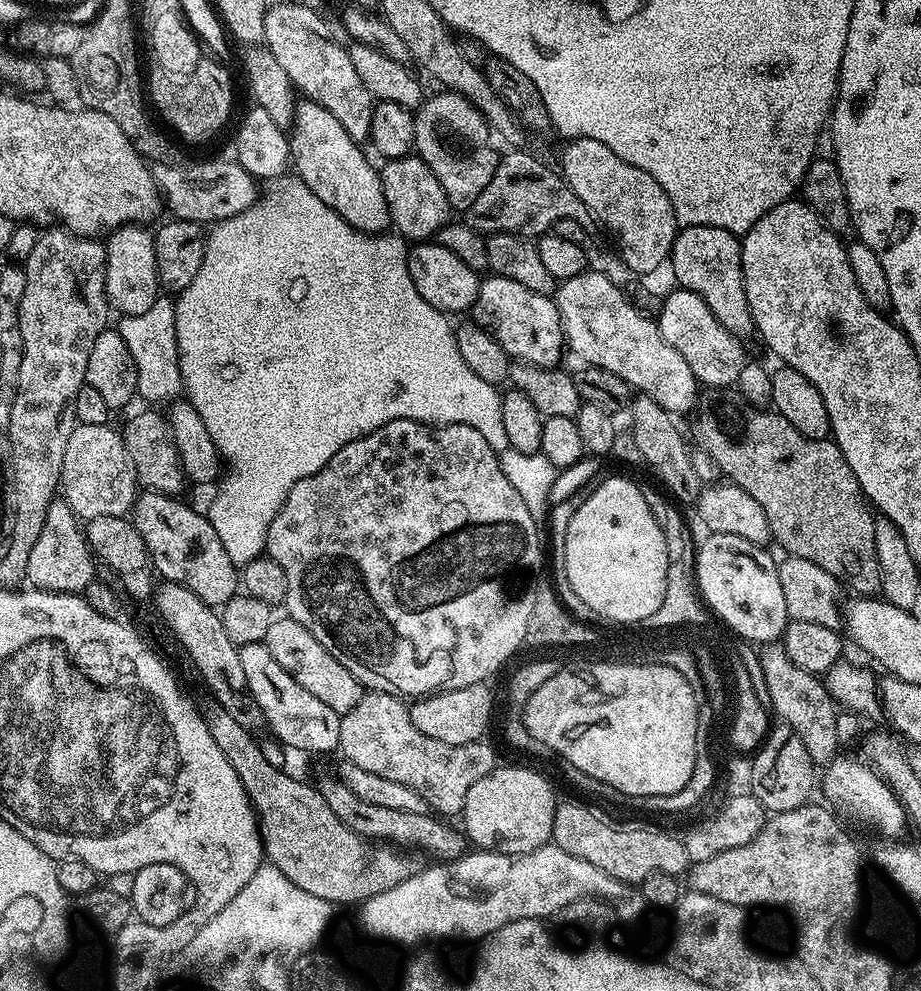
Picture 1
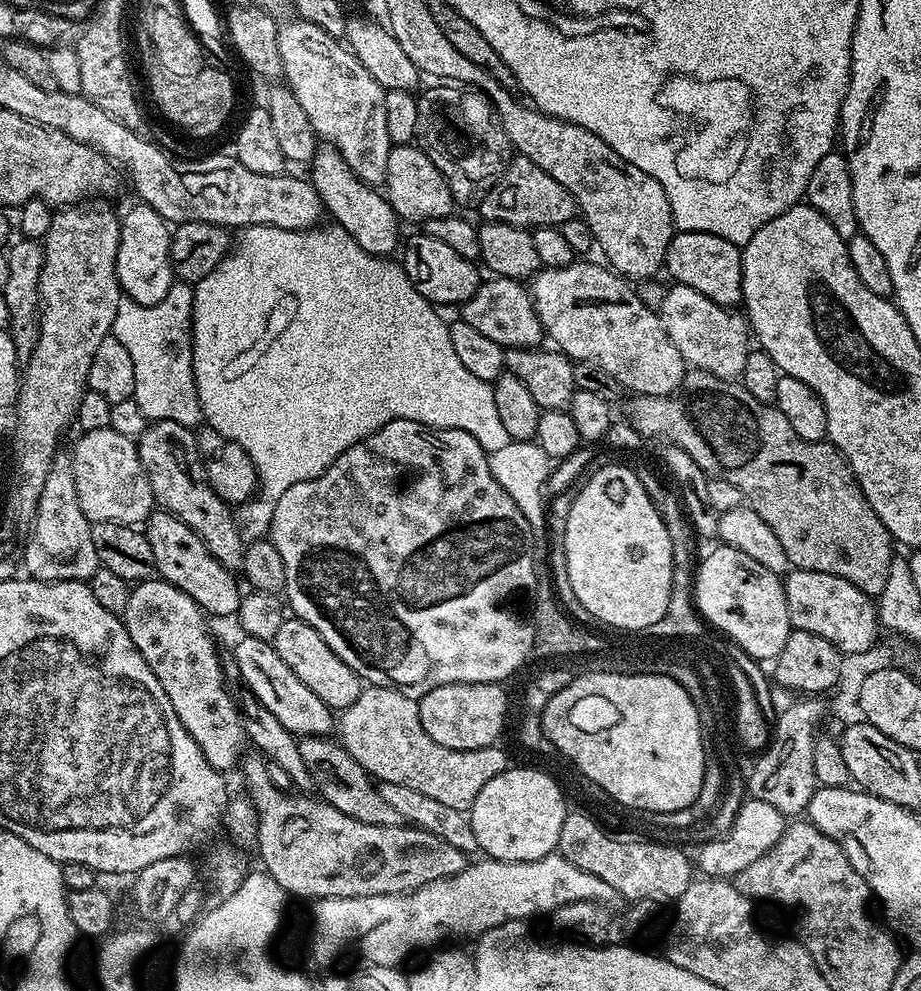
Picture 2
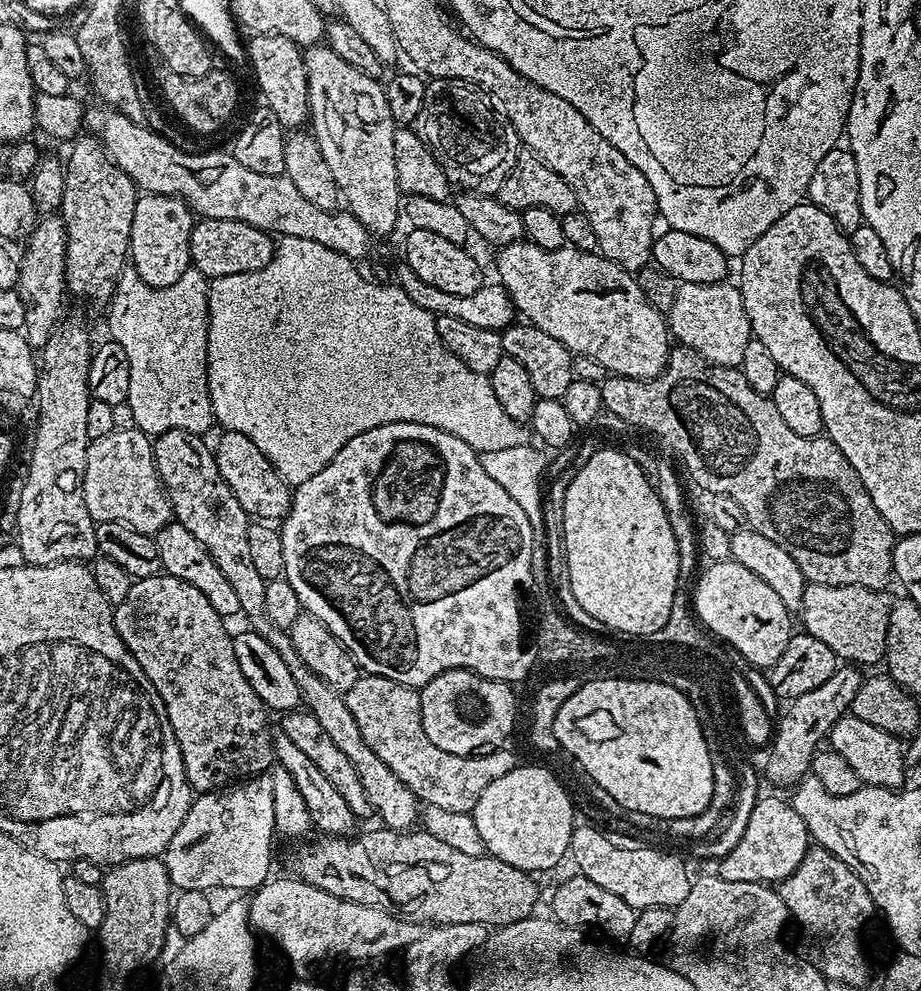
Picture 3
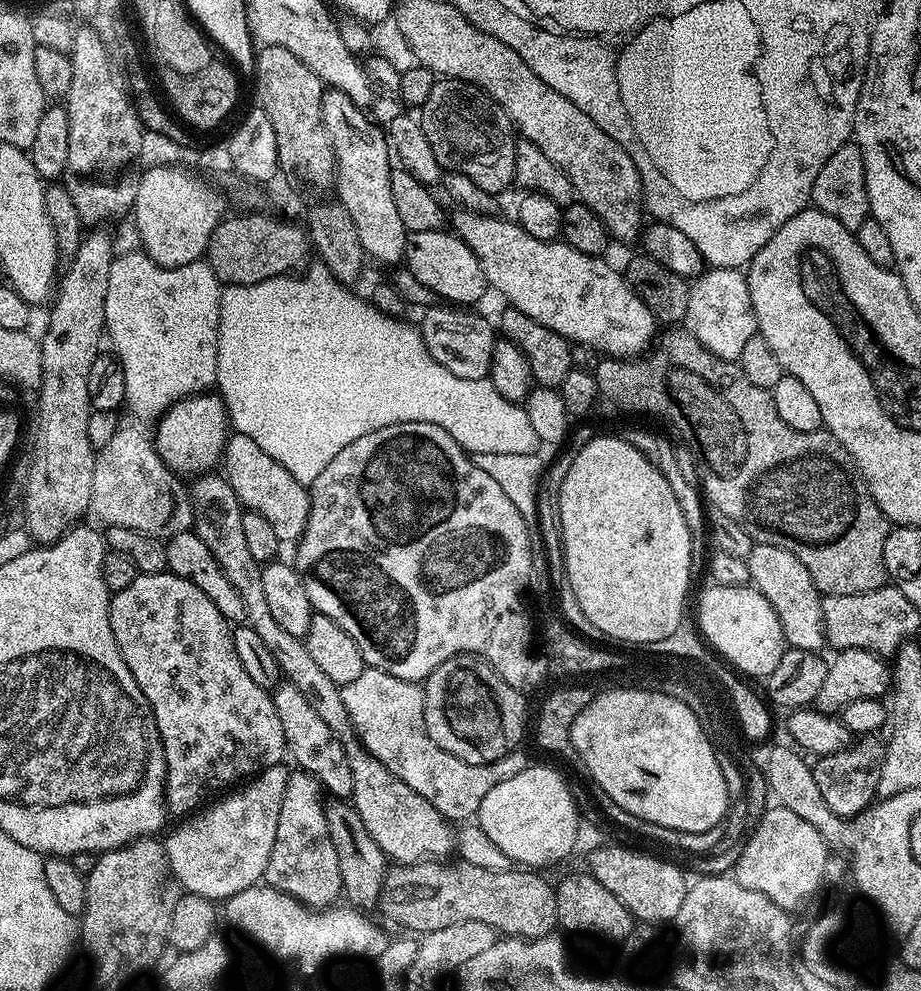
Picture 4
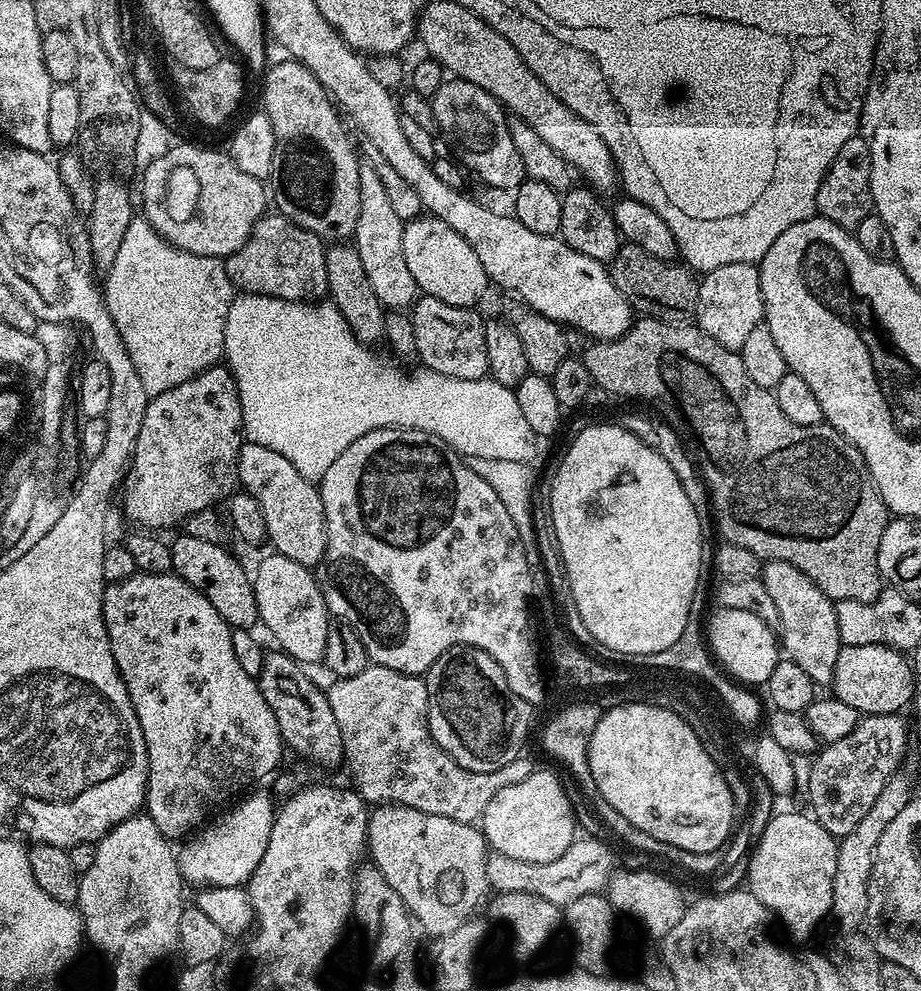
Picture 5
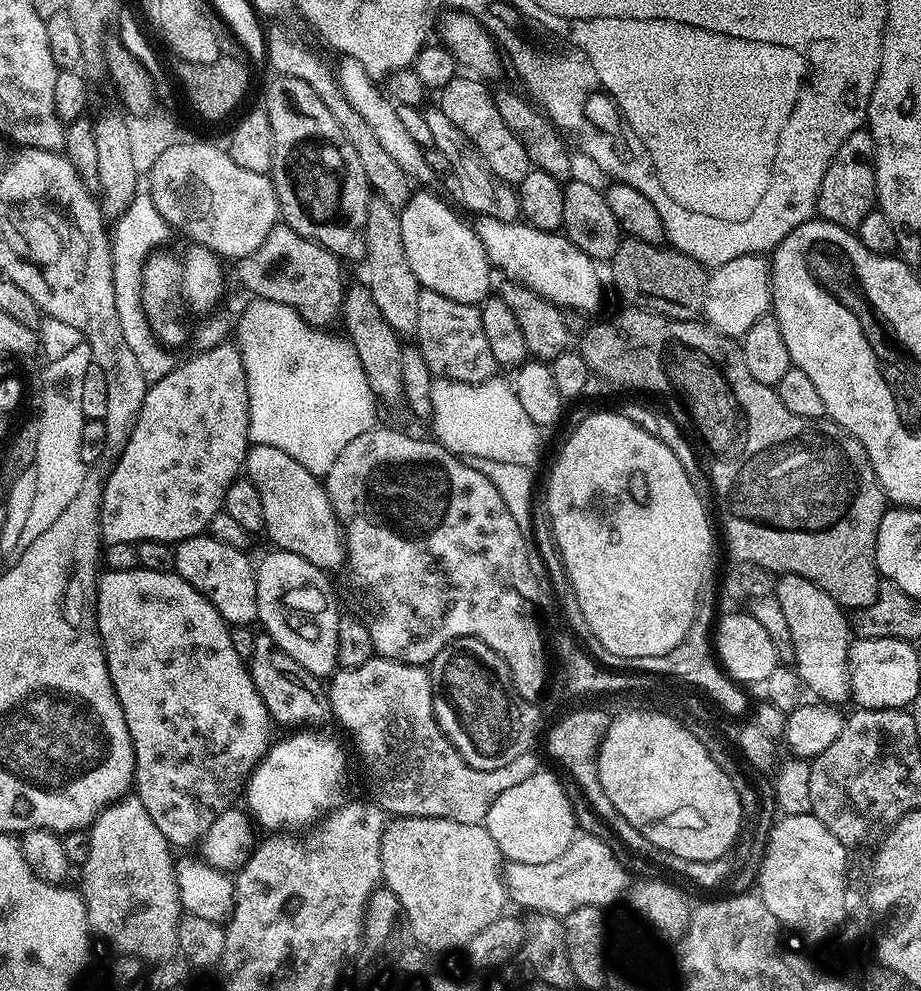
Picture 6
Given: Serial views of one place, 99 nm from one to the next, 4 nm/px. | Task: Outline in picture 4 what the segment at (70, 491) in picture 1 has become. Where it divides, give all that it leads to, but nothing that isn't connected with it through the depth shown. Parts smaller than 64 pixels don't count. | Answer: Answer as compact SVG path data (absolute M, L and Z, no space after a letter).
M121 426L114 438L106 442L104 448L96 452L96 465L92 479L91 515L96 515L104 526L126 526L130 530L138 530L147 536L167 538L174 534L182 534L182 526L191 529L194 524L192 497L187 487L180 486L181 481L176 474L169 471L156 452L156 445L144 432L136 428Z

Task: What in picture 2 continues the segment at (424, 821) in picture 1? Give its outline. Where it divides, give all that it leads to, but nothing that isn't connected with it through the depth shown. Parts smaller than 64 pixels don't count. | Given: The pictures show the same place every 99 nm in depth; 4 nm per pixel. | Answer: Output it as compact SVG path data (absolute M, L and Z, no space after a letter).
M302 736L299 742L298 751L302 754L302 762L306 762L306 770L310 770L312 788L318 793L319 799L358 822L374 826L394 826L398 823L396 811L383 800L379 787L364 768L354 762L343 744L326 736Z

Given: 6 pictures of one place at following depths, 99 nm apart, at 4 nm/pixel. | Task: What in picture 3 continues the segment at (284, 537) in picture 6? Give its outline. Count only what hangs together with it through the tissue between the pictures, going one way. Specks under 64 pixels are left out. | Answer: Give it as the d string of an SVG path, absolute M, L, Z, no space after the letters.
M227 430L219 434L220 441L214 444L218 474L222 474L222 482L226 482L230 490L234 490L242 510L246 510L250 518L260 522L283 521L292 505L293 489L280 477L276 467L266 458L266 454L262 454L262 450L258 450L258 446L254 446L254 442L246 438L246 434Z

